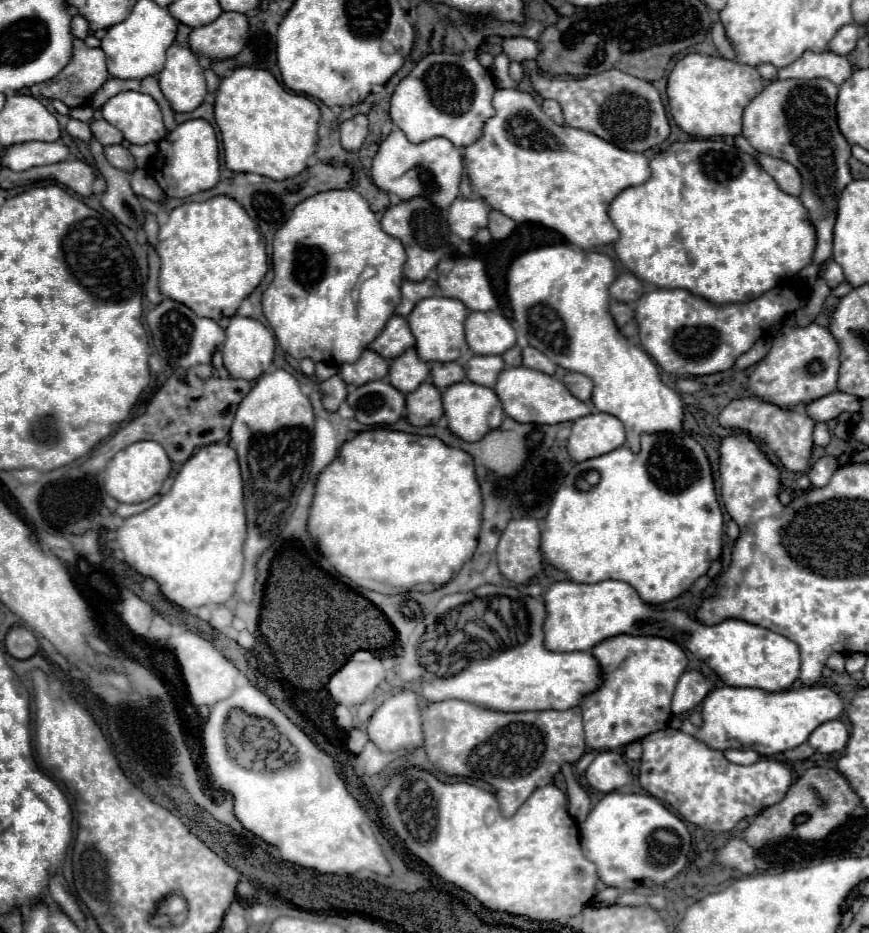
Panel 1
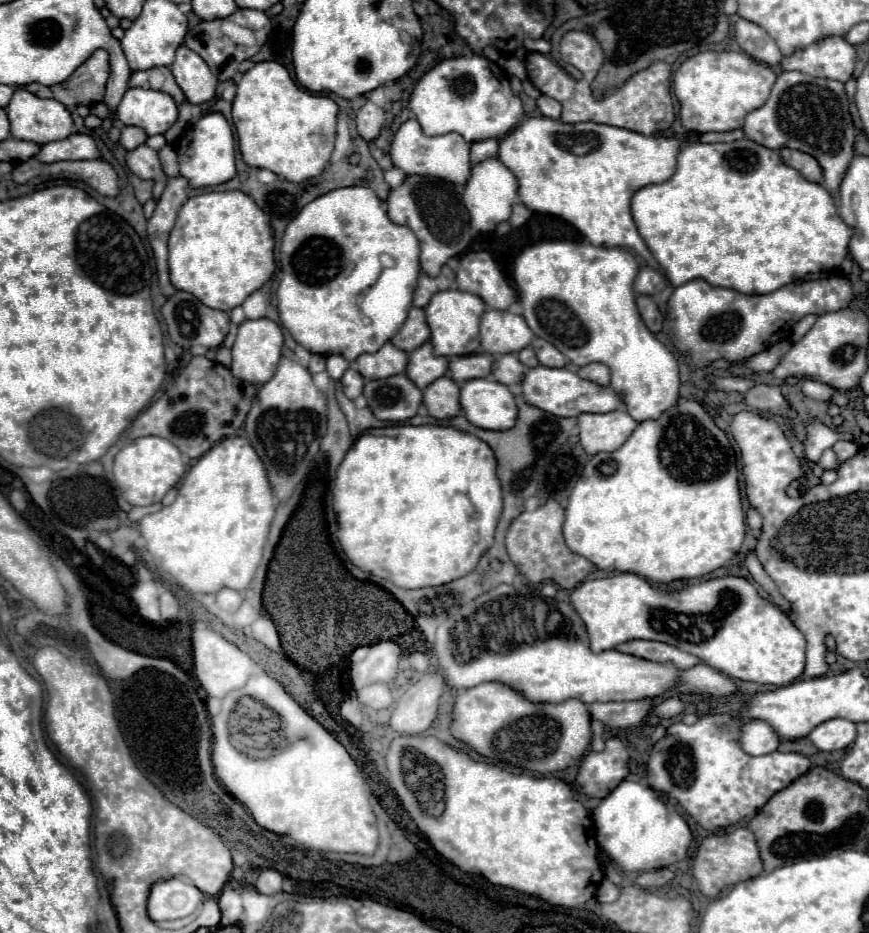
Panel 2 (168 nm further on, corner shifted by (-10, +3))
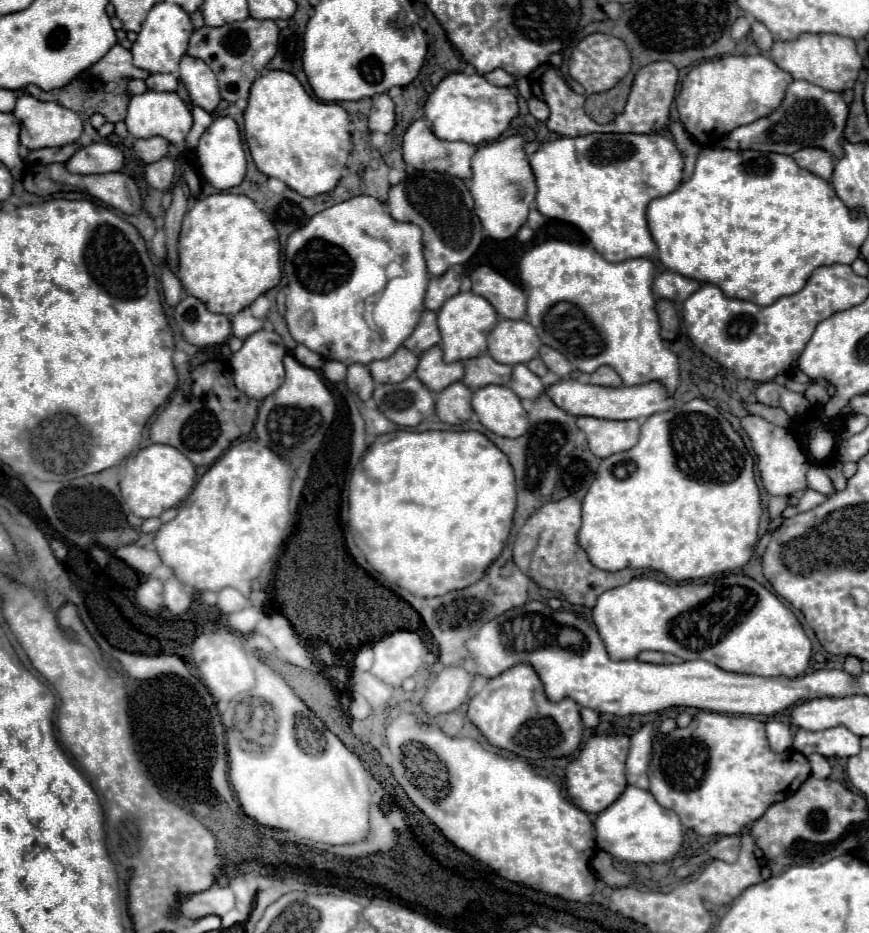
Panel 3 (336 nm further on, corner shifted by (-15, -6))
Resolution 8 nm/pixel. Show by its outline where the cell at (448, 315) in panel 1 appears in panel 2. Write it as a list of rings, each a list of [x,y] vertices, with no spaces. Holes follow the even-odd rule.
[[[441,291],[433,295],[429,305],[425,307],[427,325],[431,329],[431,343],[435,355],[453,357],[453,355],[471,355],[479,351],[479,319],[485,311],[485,303],[481,297],[463,291]]]

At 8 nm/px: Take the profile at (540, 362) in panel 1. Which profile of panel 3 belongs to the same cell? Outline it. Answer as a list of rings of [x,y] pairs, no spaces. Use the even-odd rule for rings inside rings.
[[[550,346],[540,348],[540,358],[548,366],[548,370],[552,370],[560,378],[566,378],[572,372],[572,364],[564,358],[564,354],[560,354],[558,350],[552,350]]]

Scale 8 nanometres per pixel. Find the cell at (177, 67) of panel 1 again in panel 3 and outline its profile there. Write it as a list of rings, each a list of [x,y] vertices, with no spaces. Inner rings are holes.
[[[184,56],[180,60],[180,78],[192,98],[192,102],[206,112],[214,112],[220,102],[220,90],[216,82],[216,74],[212,74],[210,66],[204,60]]]

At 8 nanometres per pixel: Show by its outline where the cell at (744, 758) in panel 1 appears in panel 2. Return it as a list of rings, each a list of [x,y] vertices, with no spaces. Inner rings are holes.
[[[747,721],[741,725],[739,743],[743,751],[751,757],[773,753],[779,747],[777,735],[771,731],[771,727],[765,721]]]

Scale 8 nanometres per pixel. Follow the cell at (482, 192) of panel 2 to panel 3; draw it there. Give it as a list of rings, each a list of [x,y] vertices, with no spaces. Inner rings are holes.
[[[512,134],[508,138],[486,142],[482,148],[476,150],[472,158],[472,182],[470,182],[470,194],[474,198],[476,214],[494,240],[506,240],[512,238],[520,226],[526,222],[530,208],[534,206],[536,198],[536,180],[528,162],[528,156],[524,152],[526,136]]]

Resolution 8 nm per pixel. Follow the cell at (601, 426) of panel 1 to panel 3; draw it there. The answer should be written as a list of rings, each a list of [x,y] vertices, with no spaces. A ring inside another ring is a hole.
[[[578,418],[578,428],[586,432],[588,448],[598,458],[608,458],[616,452],[630,450],[638,442],[638,420],[604,420],[604,418]]]

